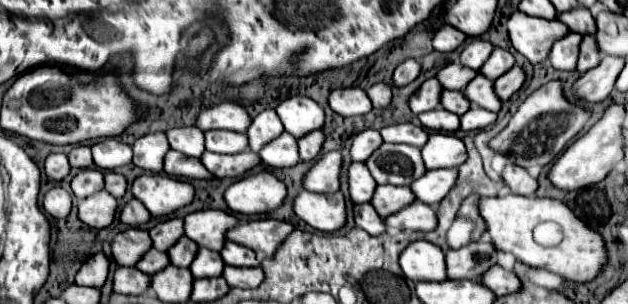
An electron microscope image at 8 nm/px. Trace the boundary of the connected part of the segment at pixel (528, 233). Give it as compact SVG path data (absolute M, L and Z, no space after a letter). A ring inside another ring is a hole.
M482 196L478 200L478 212L486 222L486 238L500 252L510 252L528 266L546 268L572 282L592 280L604 264L604 242L598 232L588 228L574 212L560 200L536 198L536 196ZM542 222L554 222L560 226L560 242L556 246L542 246L534 240L534 228Z

